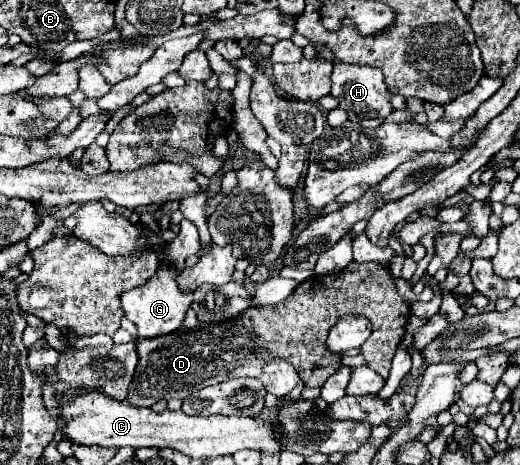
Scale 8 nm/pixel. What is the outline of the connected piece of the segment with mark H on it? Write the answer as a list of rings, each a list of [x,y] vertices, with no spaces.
[[[334,61],[334,71],[332,71],[332,91],[330,95],[338,101],[338,105],[348,113],[352,121],[358,119],[360,125],[364,127],[380,127],[384,117],[388,117],[394,109],[390,105],[390,93],[384,85],[384,75],[376,67],[368,65],[356,65],[356,63],[342,63]]]

